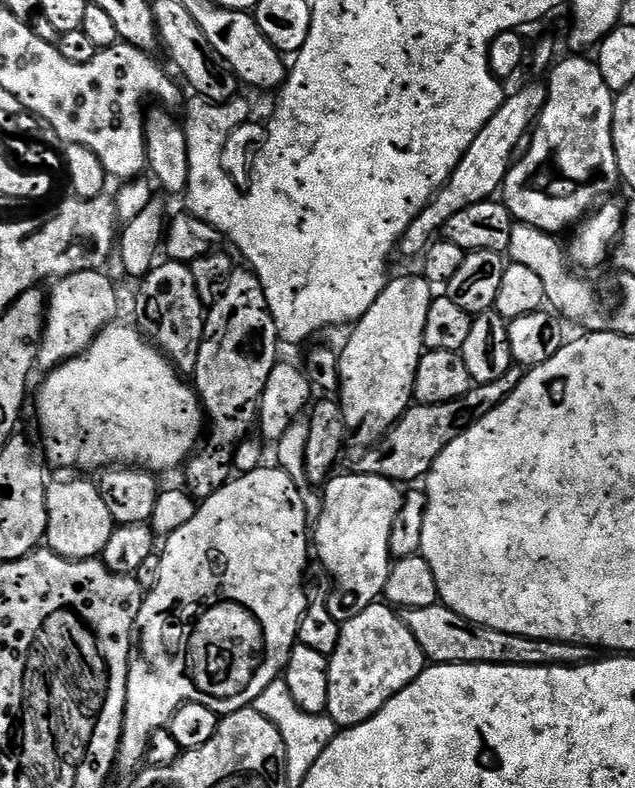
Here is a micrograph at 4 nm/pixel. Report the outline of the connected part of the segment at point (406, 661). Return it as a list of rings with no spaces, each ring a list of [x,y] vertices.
[[[384,602],[371,604],[362,610],[362,614],[343,621],[338,650],[334,650],[328,661],[330,694],[326,714],[336,723],[337,729],[358,726],[378,714],[394,694],[417,680],[425,667],[422,646],[398,615],[397,609]]]

